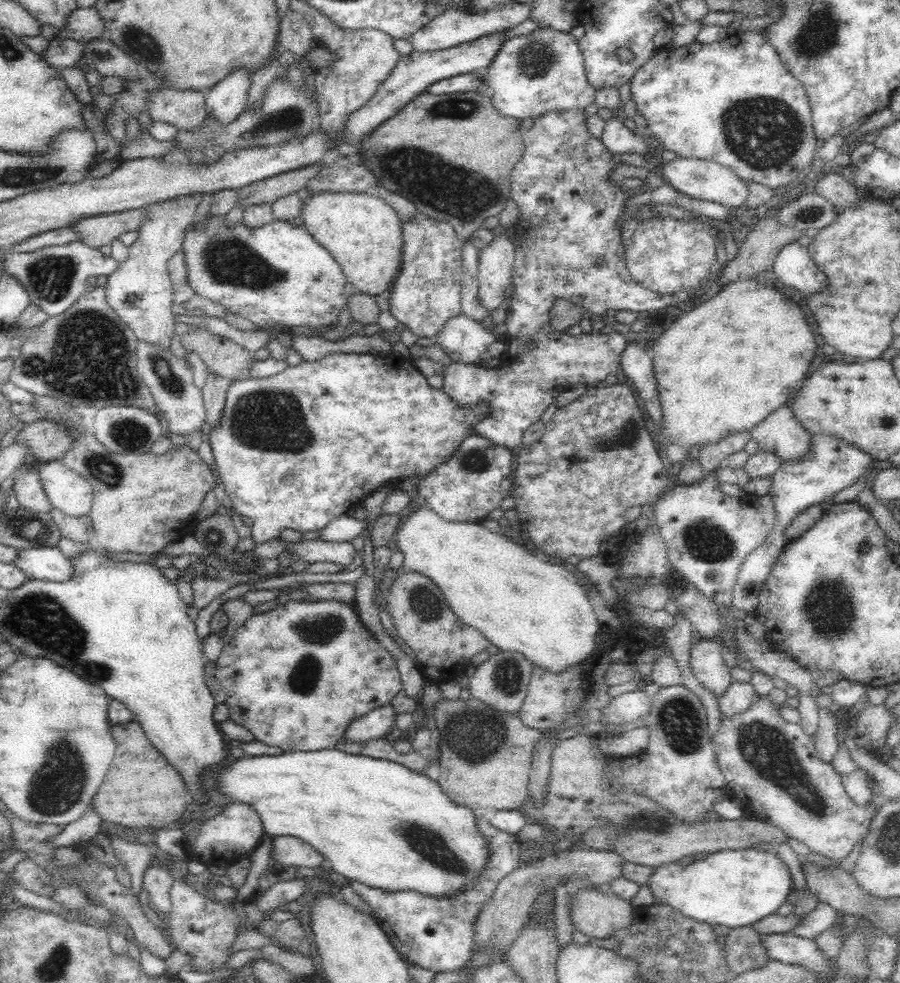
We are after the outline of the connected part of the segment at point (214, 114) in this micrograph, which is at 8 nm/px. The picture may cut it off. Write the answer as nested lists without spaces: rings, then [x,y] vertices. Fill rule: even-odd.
[[[240,67],[232,69],[205,93],[206,112],[214,121],[228,124],[246,109],[251,74]]]

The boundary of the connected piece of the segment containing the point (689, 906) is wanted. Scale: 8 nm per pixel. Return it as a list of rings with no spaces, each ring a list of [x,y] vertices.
[[[750,847],[710,853],[704,860],[691,864],[664,863],[652,871],[647,886],[656,903],[670,905],[688,918],[738,928],[751,925],[786,904],[793,880],[788,865],[776,853]]]

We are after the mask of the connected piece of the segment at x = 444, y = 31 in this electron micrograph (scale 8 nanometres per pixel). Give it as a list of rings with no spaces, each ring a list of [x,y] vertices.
[[[514,1],[514,4],[508,4],[508,6],[502,6],[496,10],[488,10],[488,12],[470,13],[460,7],[448,9],[436,15],[428,24],[414,32],[409,41],[412,44],[412,50],[416,52],[432,52],[432,50],[452,48],[452,46],[476,40],[486,34],[498,32],[498,30],[518,26],[529,18],[530,9],[531,2],[524,3],[523,1]]]

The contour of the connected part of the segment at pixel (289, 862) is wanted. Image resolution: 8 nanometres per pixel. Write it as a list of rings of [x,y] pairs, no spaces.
[[[275,836],[272,841],[274,860],[283,866],[319,868],[325,859],[312,845],[294,836]]]

